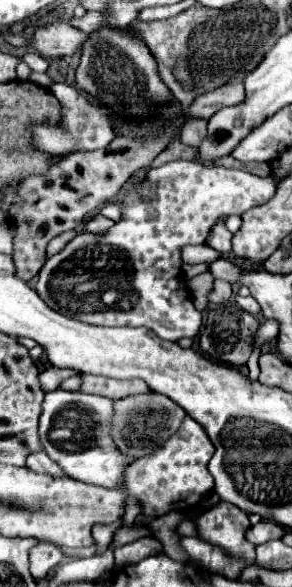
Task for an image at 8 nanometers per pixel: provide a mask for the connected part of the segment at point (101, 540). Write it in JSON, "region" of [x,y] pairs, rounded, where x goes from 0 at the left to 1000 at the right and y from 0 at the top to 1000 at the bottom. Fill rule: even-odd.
{"region":[[[414,886],[394,889],[394,893],[325,893],[318,896],[318,917],[325,917],[325,927],[332,927],[332,940],[325,944],[353,944],[387,917],[387,906],[414,896]]]}

